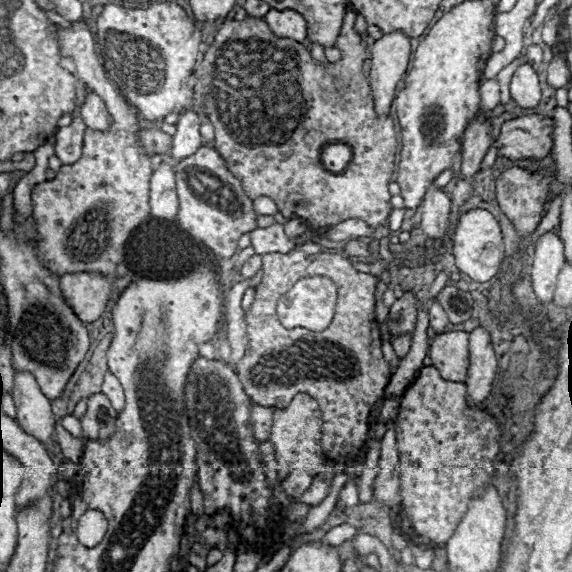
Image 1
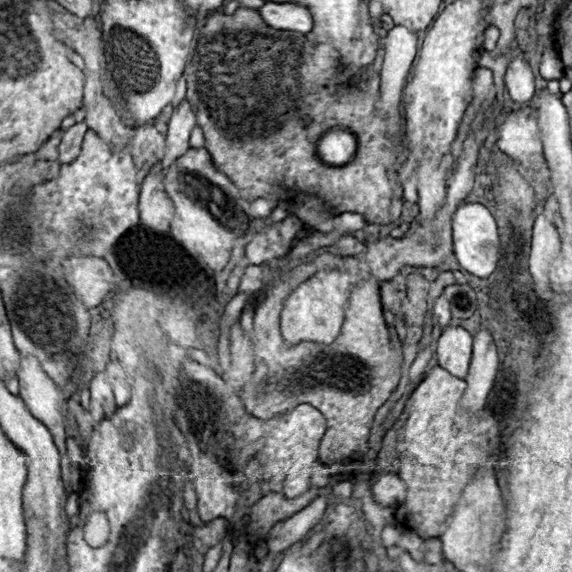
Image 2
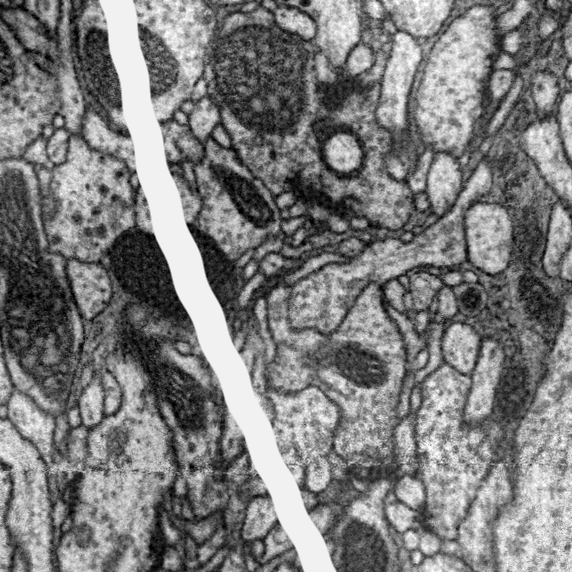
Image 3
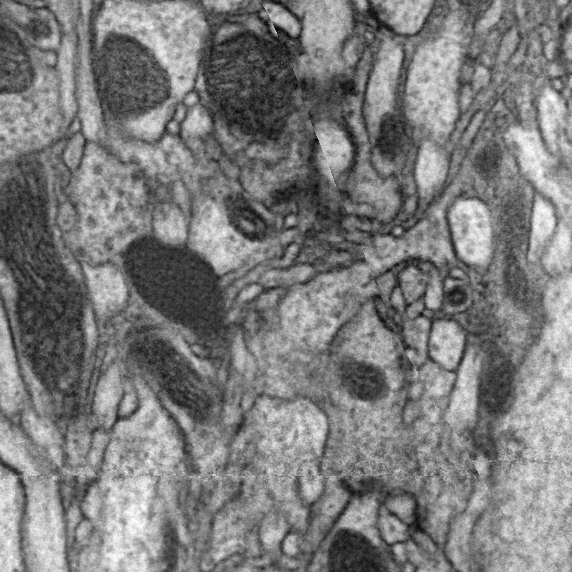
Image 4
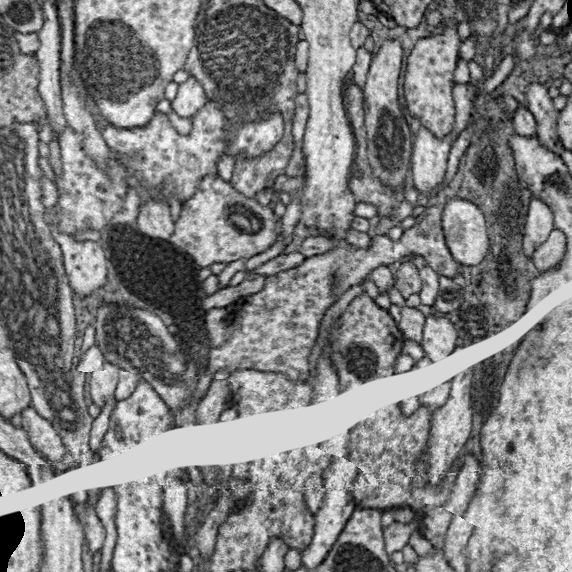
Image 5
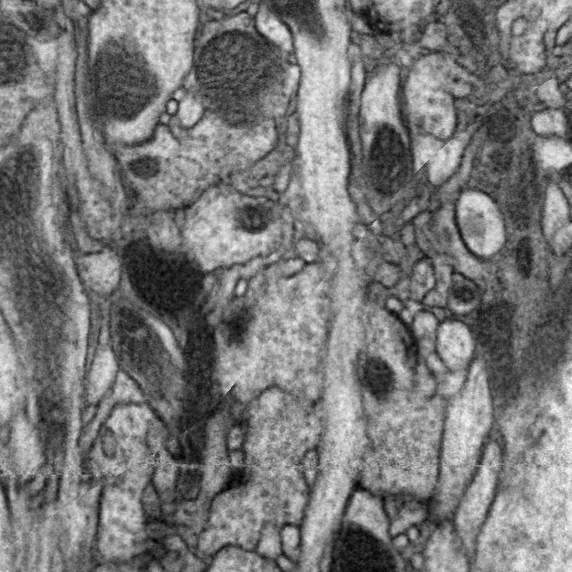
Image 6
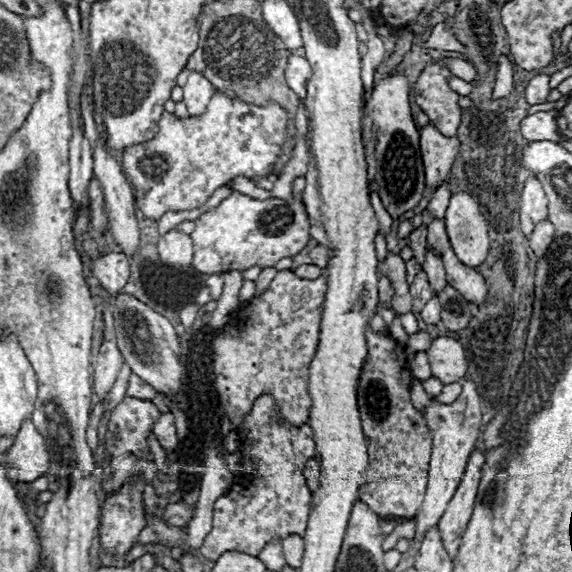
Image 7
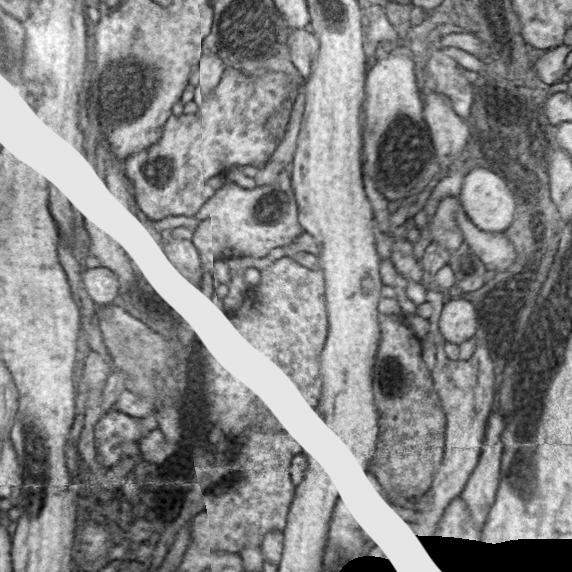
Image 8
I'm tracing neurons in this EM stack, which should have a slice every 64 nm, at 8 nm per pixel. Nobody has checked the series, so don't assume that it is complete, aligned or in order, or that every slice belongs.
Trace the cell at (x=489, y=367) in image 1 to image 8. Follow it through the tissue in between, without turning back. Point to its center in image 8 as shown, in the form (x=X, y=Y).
(x=466, y=388)

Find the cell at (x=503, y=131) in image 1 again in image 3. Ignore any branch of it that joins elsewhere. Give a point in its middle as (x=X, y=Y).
(x=541, y=140)

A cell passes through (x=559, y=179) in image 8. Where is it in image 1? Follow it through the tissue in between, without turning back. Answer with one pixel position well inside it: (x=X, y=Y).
(x=549, y=261)

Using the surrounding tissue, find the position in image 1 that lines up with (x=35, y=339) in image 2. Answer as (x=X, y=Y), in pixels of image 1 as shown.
(x=35, y=361)

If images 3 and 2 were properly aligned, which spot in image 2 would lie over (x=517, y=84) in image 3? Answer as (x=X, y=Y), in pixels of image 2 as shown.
(x=495, y=82)

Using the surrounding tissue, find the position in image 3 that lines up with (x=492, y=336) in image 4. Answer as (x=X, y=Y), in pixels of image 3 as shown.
(x=506, y=340)

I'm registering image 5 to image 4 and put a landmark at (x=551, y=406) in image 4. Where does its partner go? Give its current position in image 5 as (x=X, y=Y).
(x=540, y=412)

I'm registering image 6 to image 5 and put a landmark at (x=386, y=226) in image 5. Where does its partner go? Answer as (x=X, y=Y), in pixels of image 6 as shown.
(x=398, y=223)

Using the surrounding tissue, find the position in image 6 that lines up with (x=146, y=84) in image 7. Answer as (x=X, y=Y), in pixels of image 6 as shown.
(x=141, y=97)

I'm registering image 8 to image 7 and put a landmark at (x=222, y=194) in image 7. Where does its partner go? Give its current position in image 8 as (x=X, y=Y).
(x=216, y=183)

